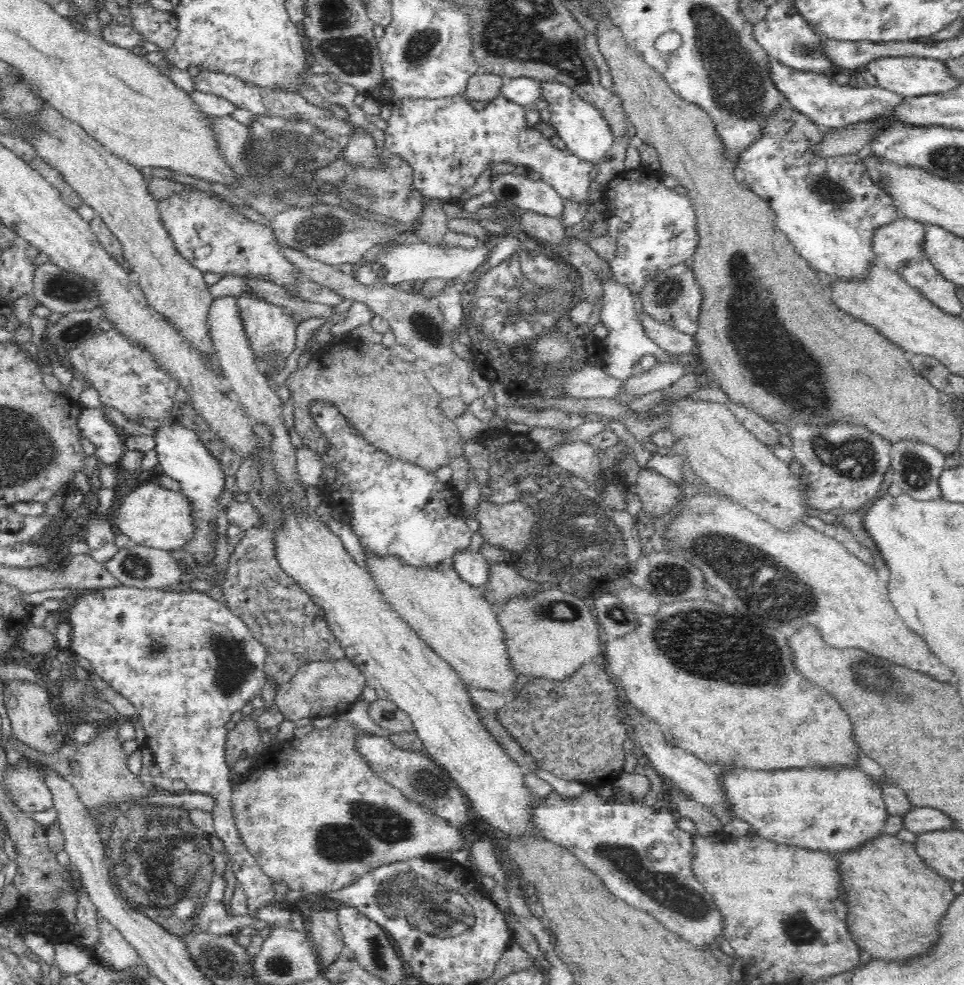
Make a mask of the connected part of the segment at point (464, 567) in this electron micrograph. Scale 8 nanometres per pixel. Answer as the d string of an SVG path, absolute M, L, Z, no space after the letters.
M469 549L466 552L458 552L453 568L458 571L464 582L473 587L485 589L490 582L490 564L479 551Z

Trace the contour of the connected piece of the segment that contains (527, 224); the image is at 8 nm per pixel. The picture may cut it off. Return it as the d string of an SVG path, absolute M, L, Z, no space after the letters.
M527 210L523 215L519 215L519 221L528 236L542 238L542 240L548 240L552 244L562 244L564 236L566 237L562 221L543 215L541 212Z

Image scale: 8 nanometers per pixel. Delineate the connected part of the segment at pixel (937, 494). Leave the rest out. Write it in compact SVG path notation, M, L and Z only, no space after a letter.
M898 442L891 447L890 458L891 466L894 469L892 474L893 484L901 488L904 494L911 496L918 502L926 502L926 500L938 500L943 498L940 490L940 478L945 472L946 456L928 444L921 442Z

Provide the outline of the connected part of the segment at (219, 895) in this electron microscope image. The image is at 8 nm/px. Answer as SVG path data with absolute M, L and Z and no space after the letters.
M213 878L208 895L201 904L201 909L194 914L194 930L217 935L236 935L240 928L252 928L263 934L276 928L276 923L264 922L252 915L234 916L230 914L224 904L226 887L224 878Z

